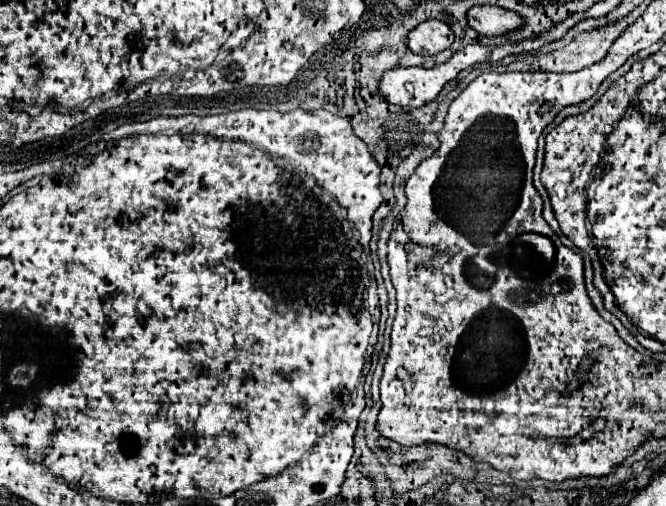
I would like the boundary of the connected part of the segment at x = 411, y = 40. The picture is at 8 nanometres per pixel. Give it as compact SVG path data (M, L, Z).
M426 20L408 34L408 48L418 56L436 56L450 48L454 32L440 20Z

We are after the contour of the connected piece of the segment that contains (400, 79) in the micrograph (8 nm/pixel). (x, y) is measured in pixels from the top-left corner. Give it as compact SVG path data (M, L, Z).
M472 44L472 46L466 46L464 50L456 52L446 64L440 64L440 66L434 66L434 68L394 68L390 72L386 72L380 80L380 92L392 102L392 104L400 104L400 106L426 106L430 104L438 94L440 90L444 88L446 82L454 80L462 70L466 68L472 68L474 64L482 64L486 62L490 56L490 48L486 46L480 46L480 44Z

